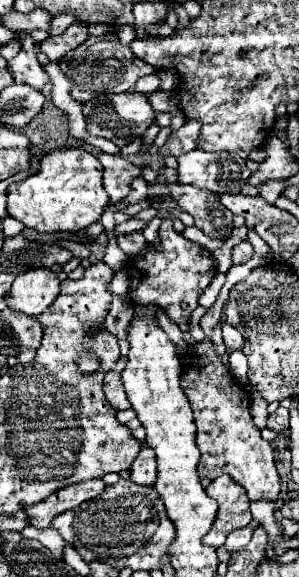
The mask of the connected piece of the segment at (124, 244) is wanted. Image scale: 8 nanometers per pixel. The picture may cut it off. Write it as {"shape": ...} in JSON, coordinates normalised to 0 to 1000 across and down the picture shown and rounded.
{"shape":[[[438,404],[438,407],[398,407],[398,428],[425,438],[425,442],[452,442],[465,435],[478,435],[492,428],[492,418],[478,411],[478,404]]]}

